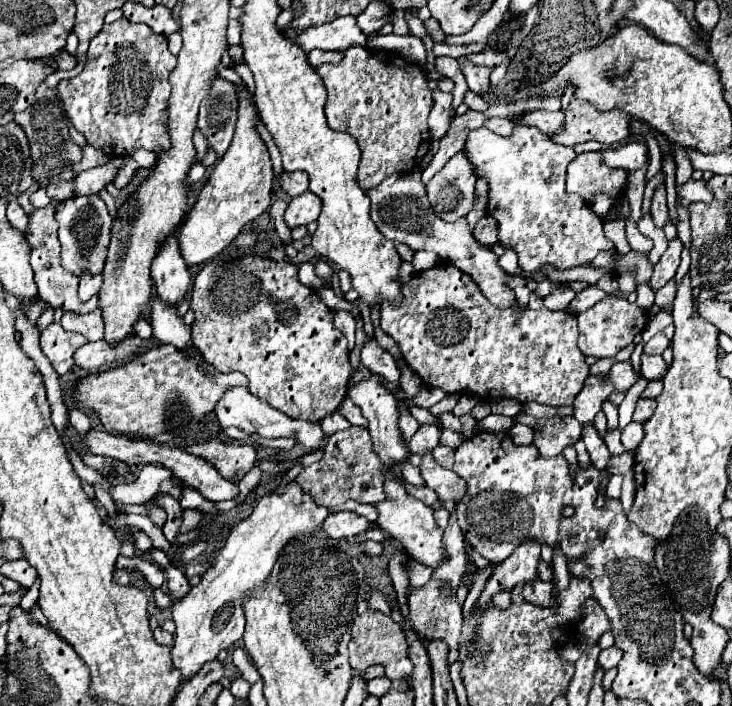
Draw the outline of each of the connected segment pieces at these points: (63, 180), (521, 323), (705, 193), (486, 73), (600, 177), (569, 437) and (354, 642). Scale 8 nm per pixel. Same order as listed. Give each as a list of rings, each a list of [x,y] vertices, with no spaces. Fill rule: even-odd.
[[[40,83],[40,87],[34,93],[34,101],[20,113],[14,115],[14,121],[24,129],[28,141],[30,141],[30,155],[32,155],[32,179],[38,183],[40,189],[46,189],[50,201],[64,203],[68,199],[74,199],[74,177],[72,165],[82,159],[82,147],[76,145],[68,133],[68,117],[64,115],[62,101],[58,97],[56,89],[50,89],[46,83]]]
[[[438,263],[436,267],[428,269],[428,271],[420,271],[416,273],[406,285],[400,287],[402,291],[402,297],[404,301],[400,305],[392,305],[388,301],[382,303],[382,309],[380,309],[380,327],[386,335],[390,335],[394,339],[394,343],[398,345],[400,353],[404,355],[408,367],[412,367],[426,385],[432,385],[432,387],[440,387],[444,389],[446,393],[468,393],[468,395],[476,395],[478,399],[482,401],[494,401],[494,399],[504,399],[504,397],[514,397],[518,399],[520,403],[530,403],[530,401],[536,401],[536,403],[542,403],[542,405],[550,405],[550,407],[566,407],[566,405],[572,405],[576,395],[582,391],[584,387],[584,381],[586,377],[590,375],[590,367],[586,365],[584,361],[584,355],[580,353],[580,349],[576,349],[576,337],[578,337],[578,329],[576,329],[576,317],[566,313],[566,311],[550,311],[550,309],[540,309],[540,311],[532,311],[532,309],[526,309],[526,311],[520,311],[518,305],[512,305],[508,309],[496,309],[482,293],[480,293],[480,287],[466,275],[466,273],[460,273],[460,269],[456,269],[454,265],[448,265],[448,263]]]
[[[690,179],[690,181],[686,181],[682,187],[678,187],[676,189],[678,191],[678,199],[680,199],[680,203],[682,203],[682,207],[690,207],[692,203],[698,203],[698,201],[702,201],[702,203],[710,203],[714,197],[714,193],[706,187],[706,181],[704,179],[700,179],[700,181],[694,181],[694,179]]]
[[[466,61],[464,65],[460,65],[460,69],[462,69],[462,73],[464,73],[466,81],[468,81],[470,91],[474,91],[478,95],[484,95],[484,93],[490,91],[488,77],[490,77],[490,71],[492,69],[482,67],[482,65],[474,65],[472,61]]]
[[[598,151],[582,153],[568,165],[566,189],[568,193],[578,193],[584,197],[586,203],[592,201],[594,191],[620,197],[626,189],[626,171],[608,167]]]
[[[552,415],[536,421],[534,445],[542,457],[556,457],[568,445],[574,445],[582,437],[582,425],[574,417]]]
[[[368,609],[366,613],[362,613],[354,619],[350,633],[352,633],[352,639],[350,639],[348,649],[350,649],[350,667],[352,669],[364,671],[370,665],[382,665],[388,679],[396,680],[400,677],[410,677],[414,666],[411,661],[408,661],[404,631],[388,615]]]

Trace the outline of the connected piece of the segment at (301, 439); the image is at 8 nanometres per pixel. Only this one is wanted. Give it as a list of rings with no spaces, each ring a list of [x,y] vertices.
[[[232,387],[232,389],[228,389],[220,397],[220,401],[216,405],[216,415],[218,415],[218,421],[220,421],[220,425],[224,429],[226,427],[238,427],[238,429],[242,429],[246,433],[258,433],[260,437],[296,437],[298,445],[302,445],[304,451],[318,449],[320,441],[324,437],[324,433],[320,429],[320,423],[290,419],[288,415],[284,415],[284,413],[276,411],[274,407],[266,405],[264,401],[260,401],[246,387]]]

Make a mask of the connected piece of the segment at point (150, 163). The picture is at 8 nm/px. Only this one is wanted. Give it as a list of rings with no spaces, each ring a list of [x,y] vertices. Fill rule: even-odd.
[[[140,149],[140,151],[132,153],[132,159],[134,159],[140,167],[144,167],[144,169],[154,169],[154,165],[156,165],[156,153],[152,153],[152,151]]]

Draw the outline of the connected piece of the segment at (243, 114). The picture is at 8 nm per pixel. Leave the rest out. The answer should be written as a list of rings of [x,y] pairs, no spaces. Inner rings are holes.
[[[238,91],[238,97],[240,117],[236,123],[234,141],[212,171],[206,187],[198,197],[196,207],[190,211],[178,235],[182,257],[188,265],[204,265],[210,259],[218,257],[224,247],[236,239],[242,227],[260,217],[272,203],[272,161],[260,133],[256,131],[258,111],[248,91]]]

